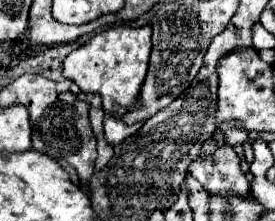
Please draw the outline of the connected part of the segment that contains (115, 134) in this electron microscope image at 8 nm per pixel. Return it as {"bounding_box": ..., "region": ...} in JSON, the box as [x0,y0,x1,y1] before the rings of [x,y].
{"bounding_box":[106,116,142,146],"region":[[[108,116],[108,128],[106,128],[106,142],[110,146],[122,142],[126,136],[134,134],[142,124],[134,124],[134,126],[126,126],[122,120],[116,120],[112,116]]]}

